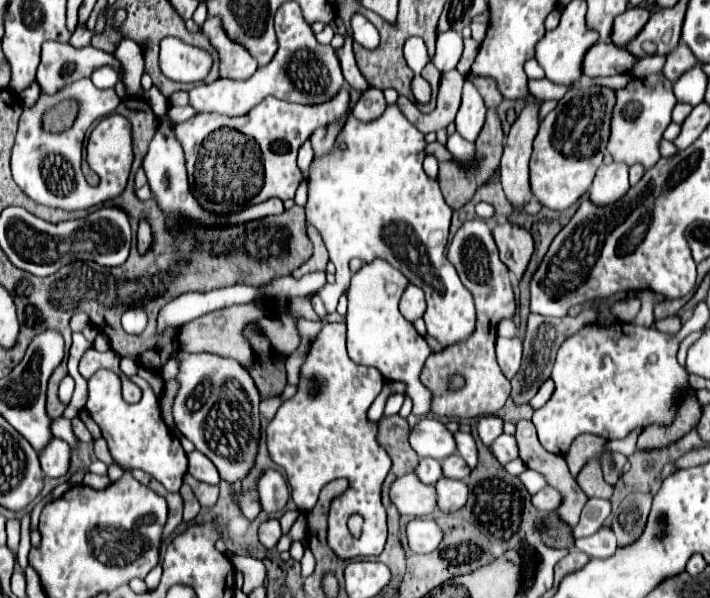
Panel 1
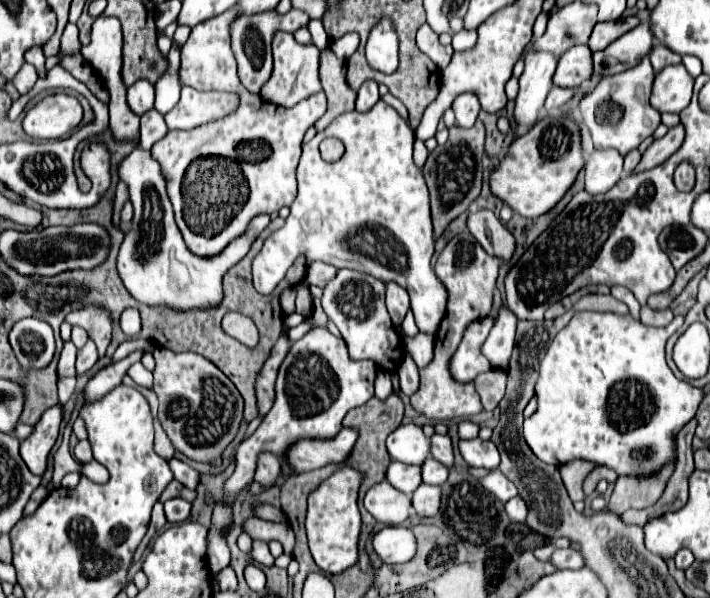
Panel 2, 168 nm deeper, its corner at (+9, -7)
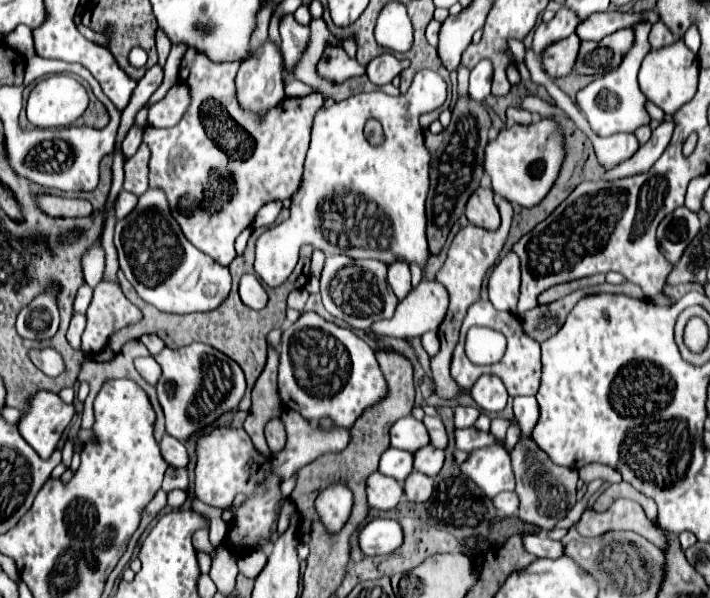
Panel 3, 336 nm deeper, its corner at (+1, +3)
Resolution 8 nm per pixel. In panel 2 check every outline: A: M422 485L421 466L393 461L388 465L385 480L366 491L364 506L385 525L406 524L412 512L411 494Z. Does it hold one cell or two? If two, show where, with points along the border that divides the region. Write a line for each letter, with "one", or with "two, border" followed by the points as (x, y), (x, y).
A: two, border (385, 481), (398, 489), (410, 497)

